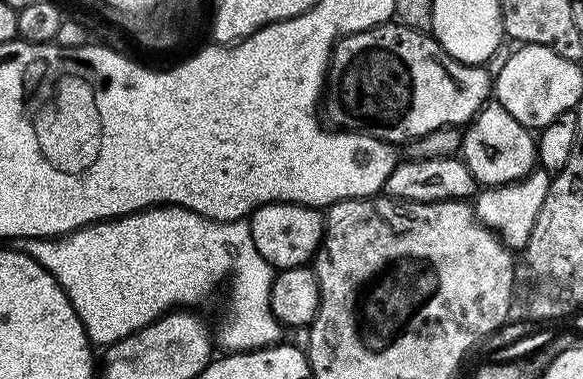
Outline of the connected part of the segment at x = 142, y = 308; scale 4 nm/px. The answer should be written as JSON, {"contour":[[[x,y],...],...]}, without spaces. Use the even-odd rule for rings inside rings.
{"contour":[[[155,206],[146,208],[143,212],[133,212],[127,216],[120,216],[117,220],[99,220],[96,224],[87,224],[85,228],[77,228],[74,232],[68,232],[64,236],[53,238],[26,238],[21,241],[21,251],[31,256],[36,263],[44,266],[52,278],[64,290],[64,294],[72,302],[80,322],[84,326],[86,336],[90,339],[91,345],[109,346],[117,344],[120,338],[128,338],[140,329],[145,328],[153,322],[165,316],[171,310],[181,309],[183,306],[198,306],[205,298],[206,292],[210,292],[222,279],[227,276],[230,279],[230,305],[226,308],[226,317],[222,320],[222,325],[218,328],[218,344],[227,353],[231,352],[254,352],[257,348],[271,348],[273,344],[279,343],[283,339],[284,325],[272,314],[270,309],[270,290],[274,281],[276,270],[256,250],[256,242],[252,242],[252,230],[245,219],[241,220],[209,220],[200,214],[196,214],[191,208],[179,208],[177,206]]]}

